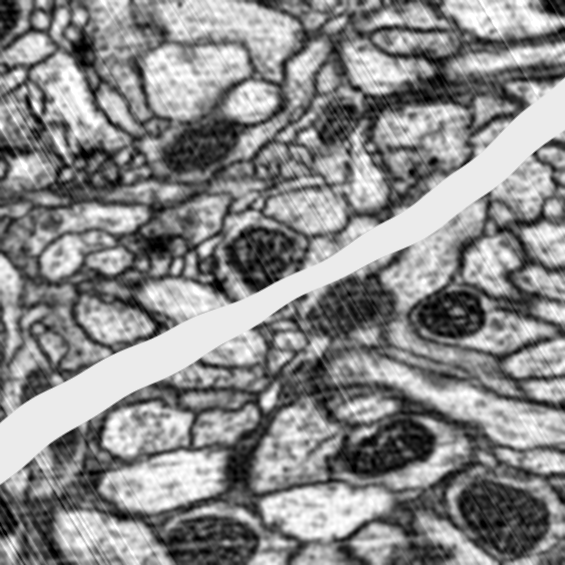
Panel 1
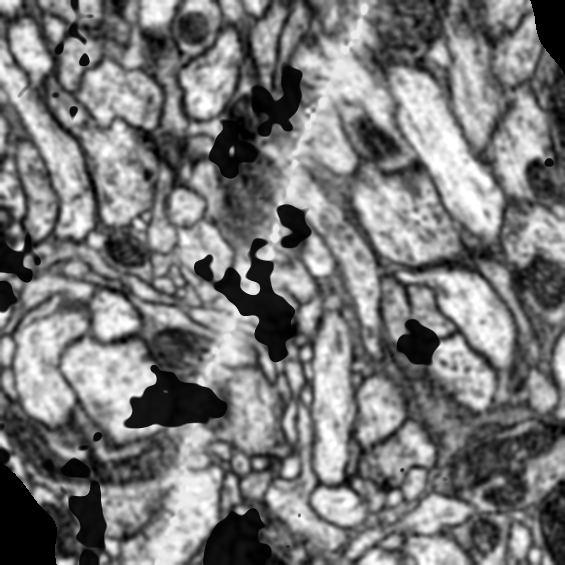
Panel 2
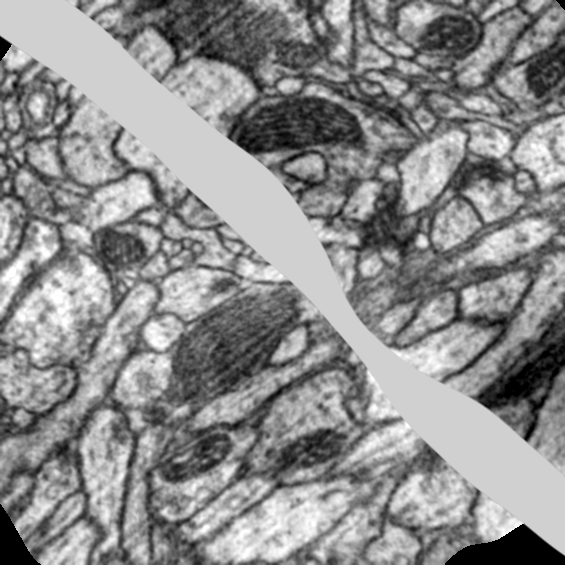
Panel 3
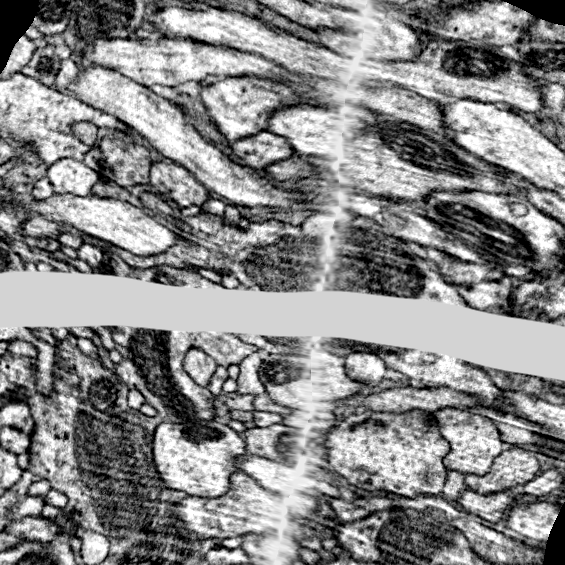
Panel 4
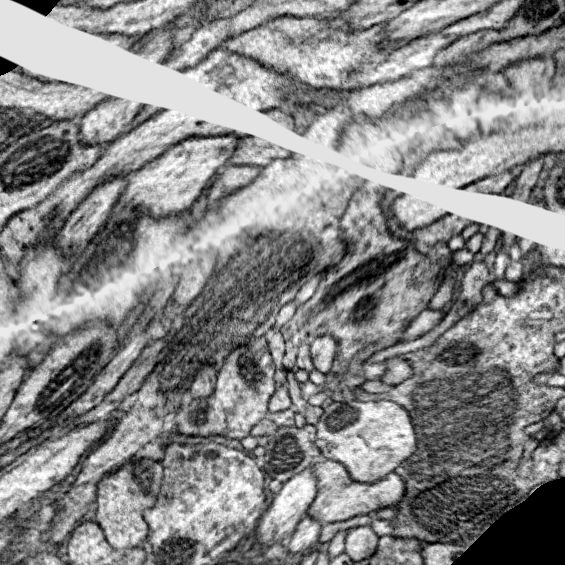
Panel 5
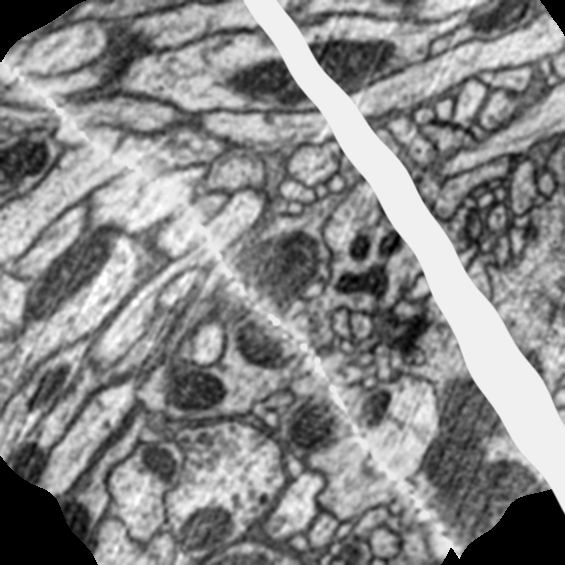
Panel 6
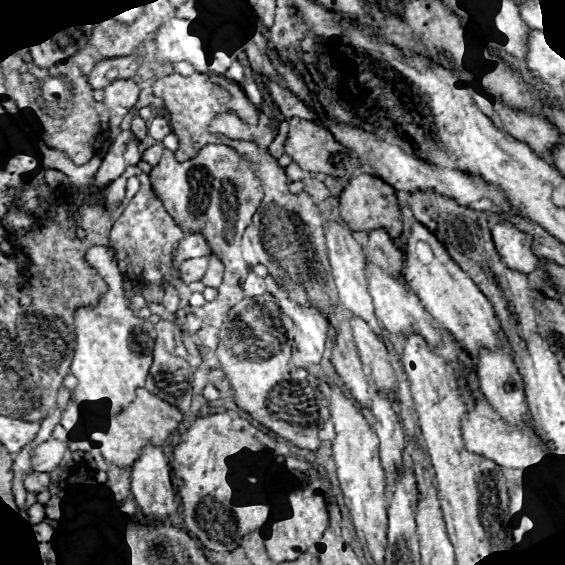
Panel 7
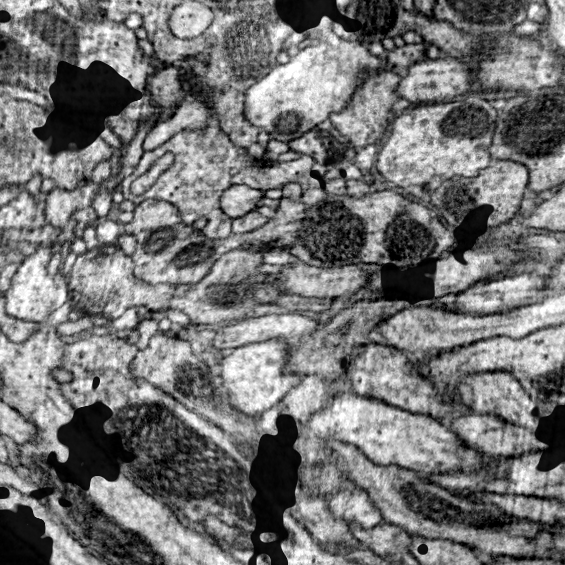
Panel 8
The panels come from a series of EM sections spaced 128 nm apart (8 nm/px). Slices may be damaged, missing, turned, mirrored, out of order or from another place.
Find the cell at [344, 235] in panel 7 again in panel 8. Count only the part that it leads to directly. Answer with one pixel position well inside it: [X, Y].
[291, 329]

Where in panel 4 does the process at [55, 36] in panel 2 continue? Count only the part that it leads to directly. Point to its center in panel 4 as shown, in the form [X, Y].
[539, 485]

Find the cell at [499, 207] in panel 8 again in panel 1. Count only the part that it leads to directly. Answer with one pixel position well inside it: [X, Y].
[517, 180]

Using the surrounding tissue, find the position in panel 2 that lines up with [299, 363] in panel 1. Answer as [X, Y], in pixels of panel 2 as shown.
[343, 252]

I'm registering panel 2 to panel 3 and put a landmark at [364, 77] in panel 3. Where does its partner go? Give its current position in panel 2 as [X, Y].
[239, 485]

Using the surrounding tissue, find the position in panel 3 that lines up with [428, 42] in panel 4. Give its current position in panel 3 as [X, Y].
[386, 536]

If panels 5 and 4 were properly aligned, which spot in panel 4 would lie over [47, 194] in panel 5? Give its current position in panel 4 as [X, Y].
[477, 97]

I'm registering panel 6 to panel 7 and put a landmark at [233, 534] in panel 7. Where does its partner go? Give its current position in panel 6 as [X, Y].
[188, 532]

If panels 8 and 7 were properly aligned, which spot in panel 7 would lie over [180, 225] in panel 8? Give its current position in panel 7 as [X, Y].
[191, 206]

